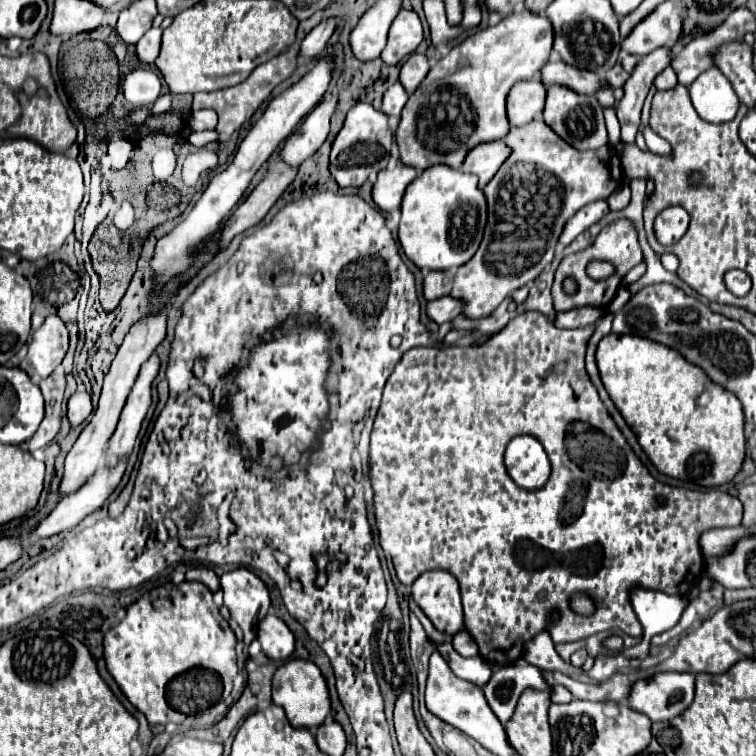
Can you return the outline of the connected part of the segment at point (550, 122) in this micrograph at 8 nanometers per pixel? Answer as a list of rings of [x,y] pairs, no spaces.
[[[550,85],[546,95],[546,107],[544,107],[544,121],[548,127],[552,127],[566,143],[578,149],[598,149],[604,145],[610,145],[608,131],[604,125],[602,105],[594,95],[580,95],[576,91],[570,91],[562,85]]]

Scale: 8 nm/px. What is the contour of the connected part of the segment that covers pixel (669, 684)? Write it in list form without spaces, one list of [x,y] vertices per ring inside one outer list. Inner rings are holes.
[[[664,671],[656,673],[650,679],[638,679],[636,683],[632,683],[626,703],[630,709],[650,717],[650,721],[668,721],[680,715],[692,703],[692,699],[694,699],[694,675]]]

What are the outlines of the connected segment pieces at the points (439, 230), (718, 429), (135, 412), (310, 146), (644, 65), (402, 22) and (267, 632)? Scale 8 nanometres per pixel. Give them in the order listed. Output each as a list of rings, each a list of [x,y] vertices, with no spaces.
[[[434,165],[418,175],[402,199],[402,219],[398,229],[400,245],[416,267],[434,271],[456,269],[476,253],[486,225],[486,199],[478,189],[478,179],[452,167]]]
[[[606,335],[598,345],[596,363],[606,391],[660,473],[702,487],[724,485],[736,477],[746,457],[746,435],[742,403],[734,393],[710,381],[698,365],[686,361],[678,351],[636,335]]]
[[[154,351],[150,355],[150,359],[140,367],[136,383],[134,383],[134,387],[128,395],[128,401],[122,409],[120,423],[110,439],[106,463],[116,463],[120,459],[120,455],[128,455],[132,451],[138,431],[142,427],[142,421],[152,403],[152,381],[156,379],[158,371],[160,371],[160,357]]]
[[[326,95],[302,121],[302,125],[286,139],[280,159],[286,159],[286,163],[302,163],[306,157],[318,151],[330,133],[330,117],[334,115],[336,105],[338,95]]]
[[[662,47],[652,51],[650,55],[638,59],[638,65],[634,69],[634,73],[630,75],[630,79],[624,85],[624,97],[616,107],[616,115],[618,121],[622,125],[622,141],[624,143],[632,143],[638,129],[640,129],[640,111],[646,99],[646,93],[650,89],[650,85],[654,83],[654,77],[670,65],[670,49]]]
[[[400,9],[390,27],[388,43],[382,51],[382,61],[386,65],[398,65],[406,55],[416,51],[422,39],[424,39],[424,29],[420,17],[414,11]]]
[[[266,615],[262,619],[258,625],[258,641],[264,655],[272,661],[286,661],[292,657],[294,635],[288,625],[276,615]]]

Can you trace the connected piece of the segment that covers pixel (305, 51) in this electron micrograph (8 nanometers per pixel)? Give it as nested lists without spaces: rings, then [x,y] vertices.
[[[324,19],[320,25],[316,25],[302,41],[300,45],[300,53],[298,53],[298,59],[314,59],[318,57],[324,49],[326,49],[326,43],[328,39],[332,37],[334,33],[334,27],[336,27],[336,19]]]

